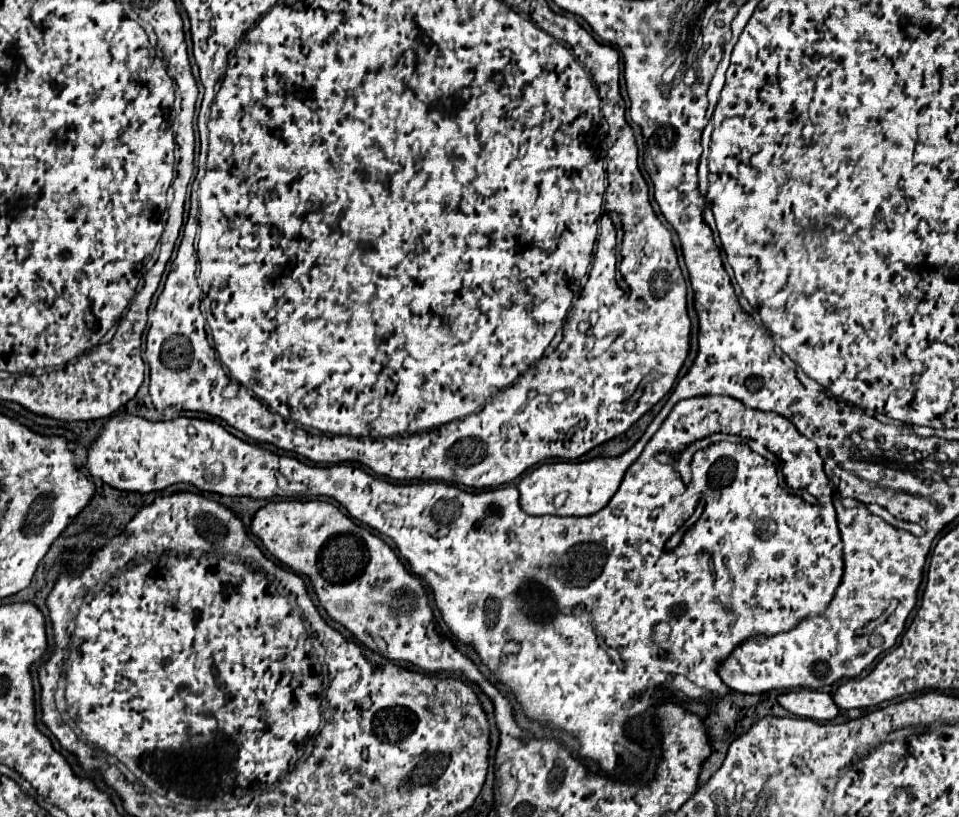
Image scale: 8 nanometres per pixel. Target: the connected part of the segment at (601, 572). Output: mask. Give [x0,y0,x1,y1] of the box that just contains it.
[87,395,843,773]

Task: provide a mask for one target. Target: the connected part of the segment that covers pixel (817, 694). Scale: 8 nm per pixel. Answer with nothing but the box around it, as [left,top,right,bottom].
[777,691,839,721]

